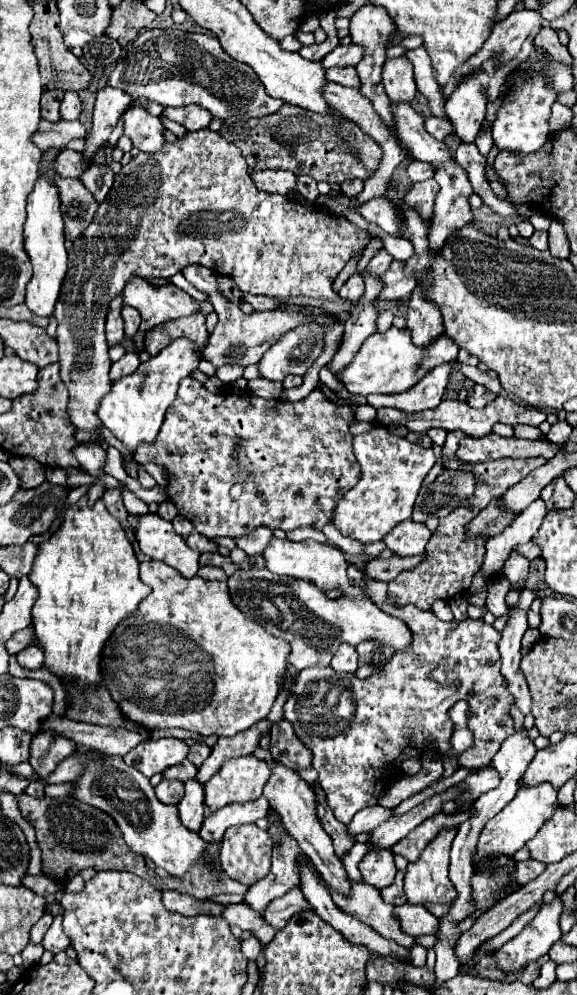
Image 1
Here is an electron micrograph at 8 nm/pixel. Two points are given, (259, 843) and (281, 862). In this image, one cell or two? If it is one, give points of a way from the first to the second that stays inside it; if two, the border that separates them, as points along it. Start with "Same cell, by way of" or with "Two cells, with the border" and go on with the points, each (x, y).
Two cells, with the border (249, 887), (252, 884), (259, 882), (262, 878), (265, 878), (268, 875), (271, 866), (273, 841)

